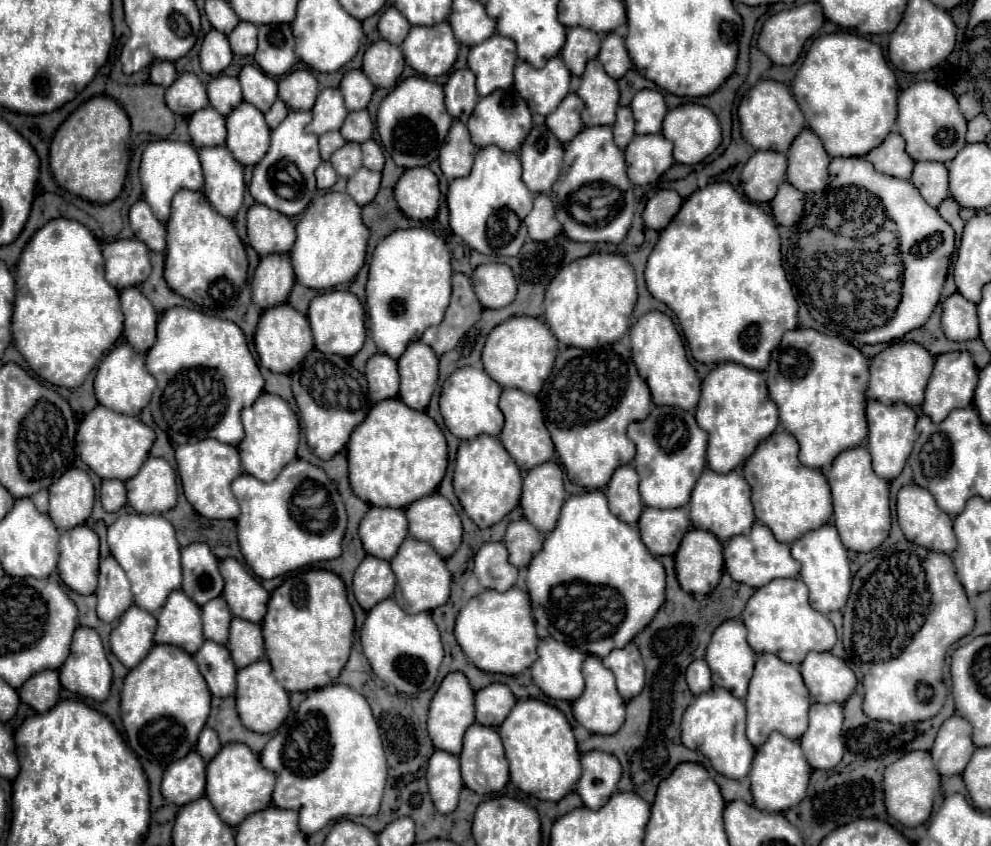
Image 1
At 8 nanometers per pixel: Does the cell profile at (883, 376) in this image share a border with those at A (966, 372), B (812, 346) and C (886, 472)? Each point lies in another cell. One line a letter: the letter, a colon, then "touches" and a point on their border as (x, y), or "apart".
A: touches (927, 382)
B: touches (868, 381)
C: touches (893, 402)

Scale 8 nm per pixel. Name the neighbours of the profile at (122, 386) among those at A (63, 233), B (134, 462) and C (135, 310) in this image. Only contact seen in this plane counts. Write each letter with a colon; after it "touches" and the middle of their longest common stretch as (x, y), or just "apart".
A: touches (103, 356)
B: touches (116, 411)
C: touches (134, 349)

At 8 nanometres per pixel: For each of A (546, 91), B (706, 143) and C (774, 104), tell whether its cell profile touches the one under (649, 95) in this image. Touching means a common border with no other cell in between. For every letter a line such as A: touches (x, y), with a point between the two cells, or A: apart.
A: apart
B: touches (663, 120)
C: apart

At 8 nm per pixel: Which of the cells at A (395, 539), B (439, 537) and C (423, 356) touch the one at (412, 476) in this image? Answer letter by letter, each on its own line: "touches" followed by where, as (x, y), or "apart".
A: touches (388, 506)
B: touches (419, 498)
C: touches (408, 405)

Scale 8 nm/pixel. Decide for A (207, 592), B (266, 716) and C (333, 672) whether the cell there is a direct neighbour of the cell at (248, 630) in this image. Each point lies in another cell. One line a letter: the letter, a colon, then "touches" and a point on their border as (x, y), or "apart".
A: apart
B: touches (251, 662)
C: touches (263, 640)

